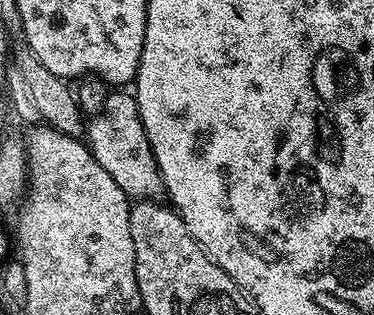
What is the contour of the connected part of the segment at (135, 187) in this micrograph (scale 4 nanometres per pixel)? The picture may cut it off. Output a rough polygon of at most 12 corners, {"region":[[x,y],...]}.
{"region":[[111,90],[85,143],[128,198],[164,193],[134,95]]}

